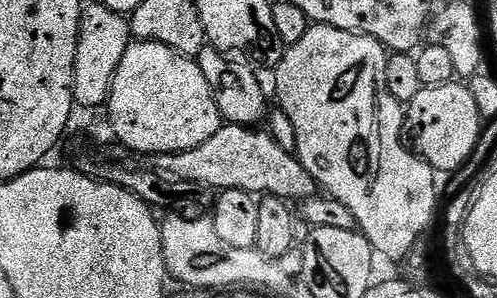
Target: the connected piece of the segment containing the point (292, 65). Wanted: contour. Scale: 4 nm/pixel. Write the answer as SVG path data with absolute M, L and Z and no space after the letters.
M313 25L303 41L286 46L275 74L278 104L295 125L295 154L303 169L311 173L324 194L351 209L357 230L380 258L401 261L418 246L417 238L428 229L437 211L437 183L433 168L410 150L403 138L405 113L403 104L387 89L388 60L387 48L371 37Z

